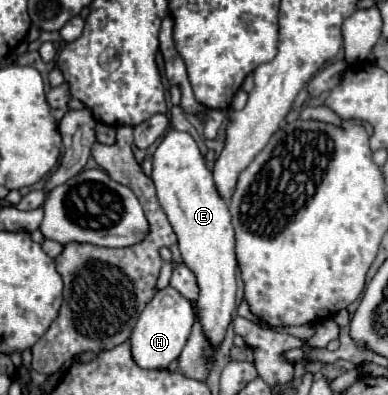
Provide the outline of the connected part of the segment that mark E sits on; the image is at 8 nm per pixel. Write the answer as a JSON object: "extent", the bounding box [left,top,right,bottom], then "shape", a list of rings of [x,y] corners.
{"extent":[151,129,237,363],"shape":[[[171,129],[163,135],[153,153],[151,179],[157,189],[157,199],[179,237],[179,249],[183,263],[195,273],[199,283],[197,319],[209,339],[213,355],[207,363],[215,363],[215,351],[221,347],[231,315],[237,309],[237,259],[235,259],[235,231],[231,225],[231,213],[227,201],[219,195],[213,175],[207,169],[203,155],[189,133]]]}

